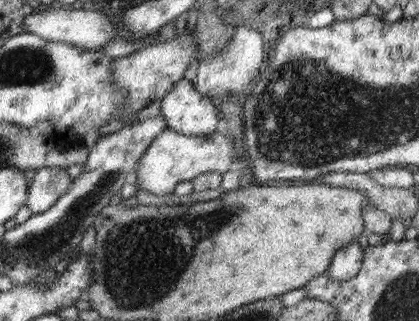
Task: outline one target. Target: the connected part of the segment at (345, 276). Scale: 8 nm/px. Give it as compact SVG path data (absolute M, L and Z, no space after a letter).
M356 241L341 247L331 260L328 271L330 277L336 281L351 280L357 276L362 267L364 252Z

